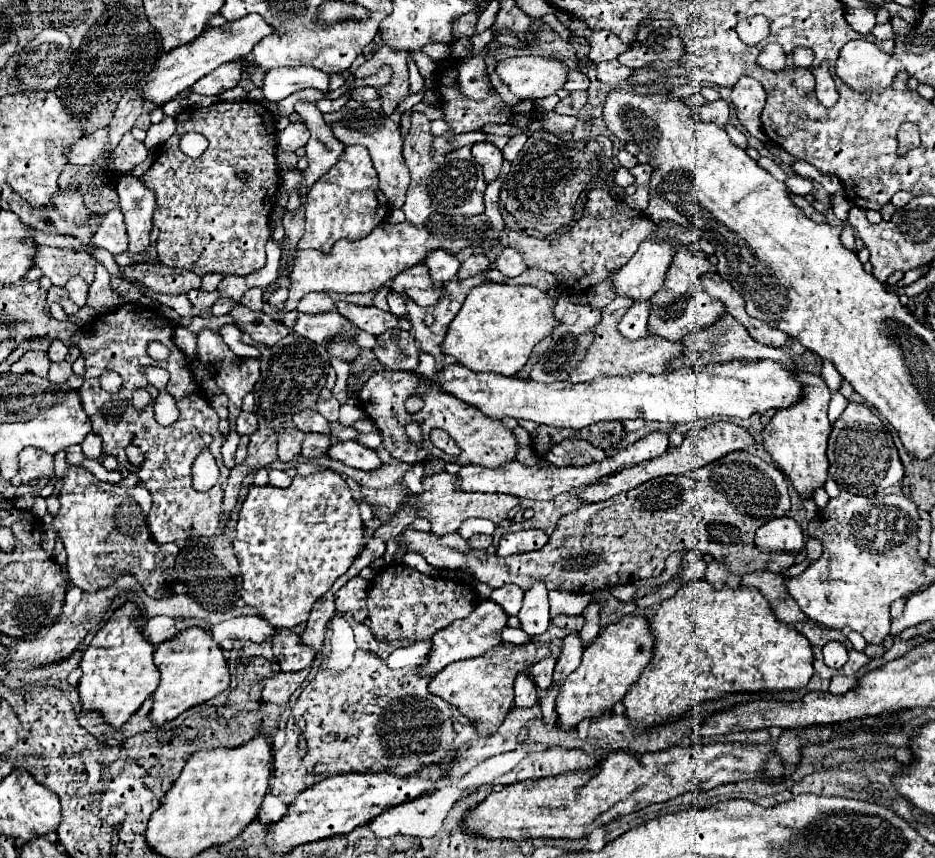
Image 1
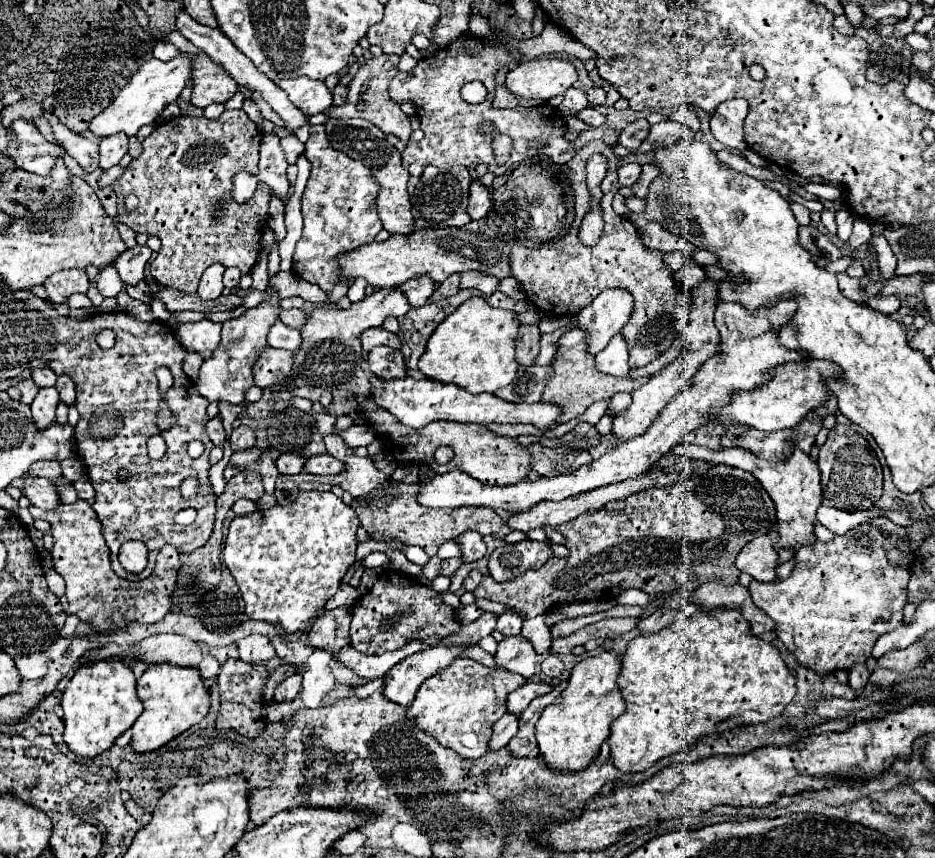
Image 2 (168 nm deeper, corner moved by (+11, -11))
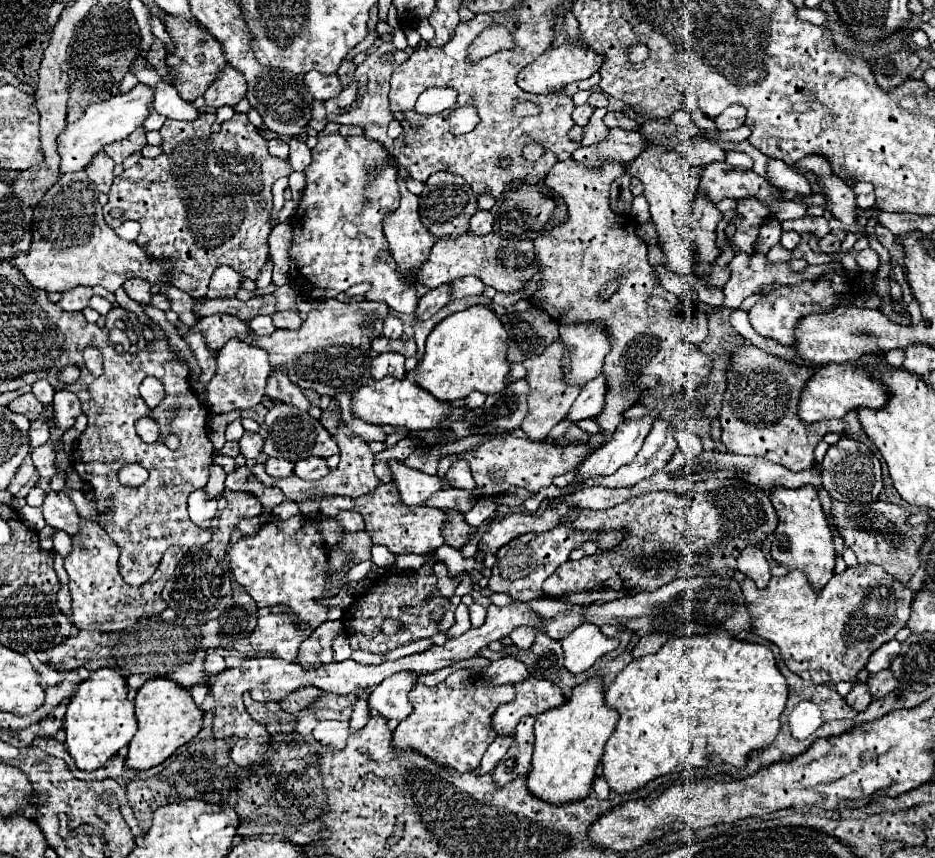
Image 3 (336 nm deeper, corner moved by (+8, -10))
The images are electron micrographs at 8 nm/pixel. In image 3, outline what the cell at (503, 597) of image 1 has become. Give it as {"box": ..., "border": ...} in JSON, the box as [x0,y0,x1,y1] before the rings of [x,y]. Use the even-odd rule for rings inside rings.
{"box":[511,627,535,649],"border":[[[519,627],[519,629],[515,629],[511,633],[511,639],[513,639],[513,643],[517,647],[529,649],[533,645],[533,641],[535,641],[535,629],[533,627]]]}

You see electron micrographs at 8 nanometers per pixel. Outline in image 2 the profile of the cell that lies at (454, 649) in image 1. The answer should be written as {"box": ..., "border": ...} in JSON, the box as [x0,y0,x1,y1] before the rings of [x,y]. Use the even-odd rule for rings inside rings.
{"box":[384,640,468,706],"border":[[[442,640],[432,648],[410,654],[392,670],[388,670],[384,682],[386,698],[400,706],[408,706],[424,680],[432,678],[438,670],[448,668],[466,650],[468,646],[464,644],[450,644],[448,640]]]}

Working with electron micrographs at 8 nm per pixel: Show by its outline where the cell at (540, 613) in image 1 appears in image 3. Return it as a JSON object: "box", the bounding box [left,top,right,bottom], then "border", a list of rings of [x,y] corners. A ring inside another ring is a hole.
{"box":[483,657,529,685],"border":[[[503,657],[493,661],[485,671],[483,677],[489,679],[493,685],[505,685],[505,683],[519,683],[529,677],[527,667],[515,659],[515,657]]]}

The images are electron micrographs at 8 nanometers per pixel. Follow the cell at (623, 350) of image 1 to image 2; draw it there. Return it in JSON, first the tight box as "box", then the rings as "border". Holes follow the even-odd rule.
{"box":[542,328,648,422],"border":[[[574,328],[570,332],[566,332],[558,342],[560,342],[558,358],[552,364],[554,378],[544,388],[542,400],[560,404],[564,408],[564,414],[560,416],[562,422],[568,422],[568,420],[580,416],[590,404],[594,404],[598,400],[606,400],[606,398],[614,396],[616,392],[634,392],[642,384],[646,384],[646,380],[648,380],[648,376],[642,376],[636,380],[630,376],[624,376],[622,380],[618,380],[616,376],[606,376],[604,372],[598,372],[598,368],[594,366],[594,356],[590,356],[586,352],[586,332],[582,332],[582,328]]]}

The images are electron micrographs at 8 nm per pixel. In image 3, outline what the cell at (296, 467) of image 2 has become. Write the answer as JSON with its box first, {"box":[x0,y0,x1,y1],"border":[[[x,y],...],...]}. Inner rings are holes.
{"box":[265,459,293,479],"border":[[[267,459],[265,461],[265,473],[269,473],[275,479],[291,477],[293,475],[293,463],[289,463],[285,459]]]}

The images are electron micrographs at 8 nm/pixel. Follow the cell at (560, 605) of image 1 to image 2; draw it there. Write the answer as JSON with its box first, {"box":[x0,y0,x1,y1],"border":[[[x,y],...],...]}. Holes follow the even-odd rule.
{"box":[522,612,552,654],"border":[[[544,612],[544,614],[538,614],[532,620],[524,620],[524,626],[522,626],[522,634],[532,640],[532,644],[534,644],[534,648],[536,648],[538,654],[548,652],[550,644],[552,644],[552,640],[550,640],[550,628],[546,624],[546,616],[548,614],[550,612]]]}

